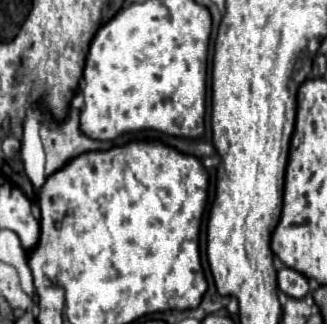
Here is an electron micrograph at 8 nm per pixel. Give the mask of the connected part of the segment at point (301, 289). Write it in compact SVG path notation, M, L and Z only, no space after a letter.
M281 268L277 272L277 286L289 298L303 298L309 292L307 278L301 272L293 270L293 268Z

